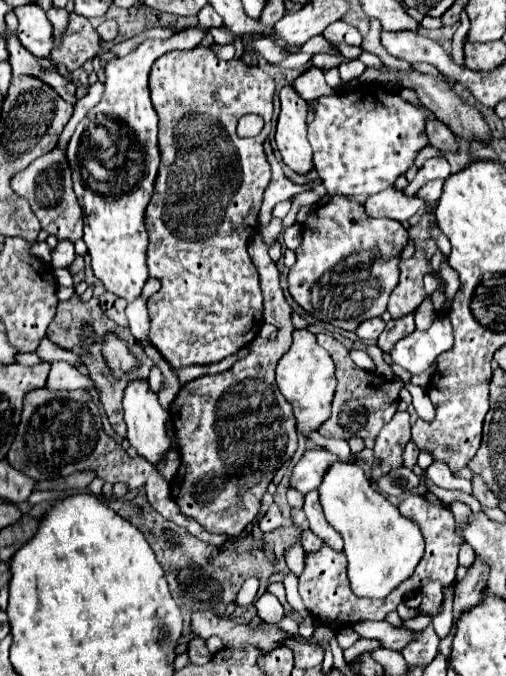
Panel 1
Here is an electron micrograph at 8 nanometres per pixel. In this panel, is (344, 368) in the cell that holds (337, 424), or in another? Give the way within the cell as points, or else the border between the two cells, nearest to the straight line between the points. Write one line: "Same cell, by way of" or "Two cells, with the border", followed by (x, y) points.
Same cell, by way of (340, 396)

